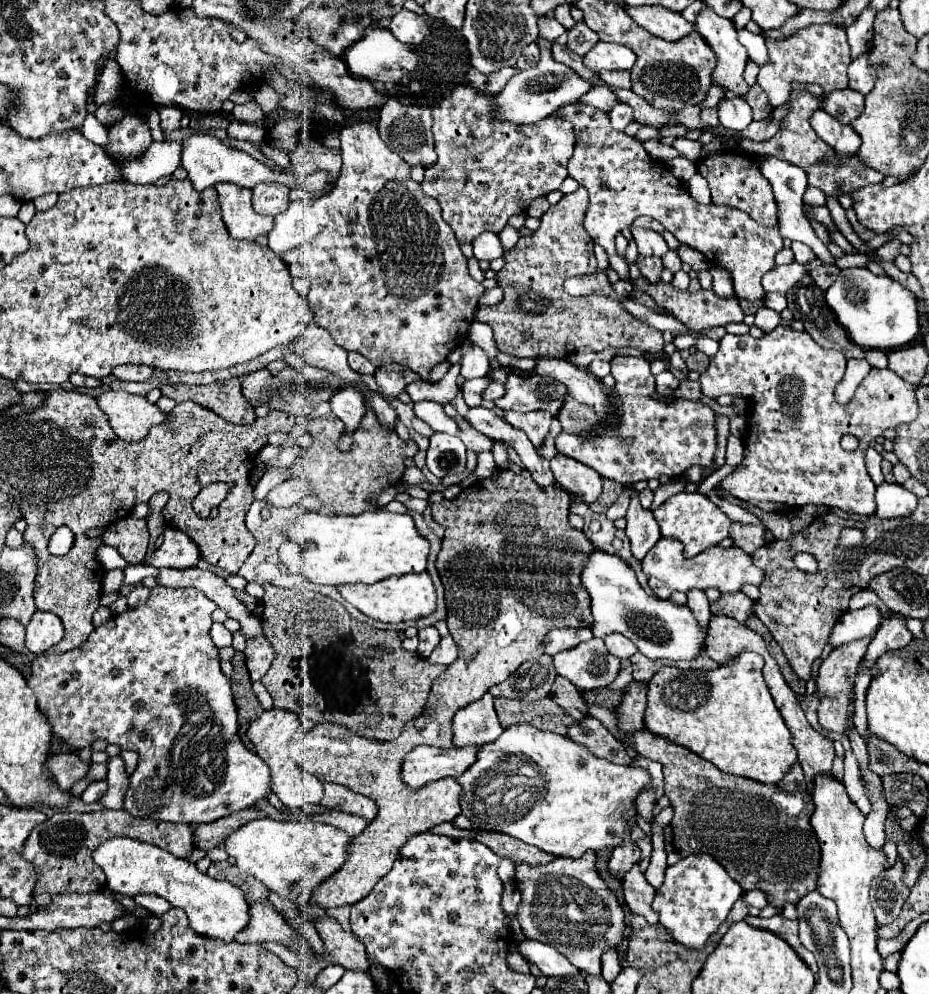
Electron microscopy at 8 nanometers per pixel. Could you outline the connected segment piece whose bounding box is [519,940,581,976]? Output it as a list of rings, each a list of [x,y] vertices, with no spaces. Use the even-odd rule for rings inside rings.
[[[523,940],[521,954],[529,962],[533,962],[545,976],[577,976],[581,974],[563,954],[559,954],[553,946],[537,942],[537,940]]]

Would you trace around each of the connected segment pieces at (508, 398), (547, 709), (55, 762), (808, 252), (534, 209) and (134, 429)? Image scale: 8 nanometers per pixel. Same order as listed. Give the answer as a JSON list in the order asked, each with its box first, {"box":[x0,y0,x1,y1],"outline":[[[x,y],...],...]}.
[{"box":[495,372,565,416],"outline":[[[509,372],[505,382],[507,394],[495,404],[501,410],[517,410],[517,412],[531,412],[531,410],[547,410],[553,416],[559,414],[565,396],[555,398],[553,388],[539,388],[539,376],[535,374],[519,374]]]},{"box":[495,696,575,736],"outline":[[[549,696],[543,700],[535,700],[535,702],[495,698],[495,710],[497,710],[499,722],[503,728],[507,728],[511,724],[531,724],[539,730],[547,730],[547,732],[565,736],[567,734],[565,728],[569,724],[575,724],[575,718],[571,718]]]},{"box":[47,754,91,790],"outline":[[[53,754],[47,760],[47,768],[53,776],[53,780],[59,784],[59,788],[71,790],[85,774],[89,772],[91,762],[81,760],[77,754]]]},{"box":[791,242,815,264],"outline":[[[793,242],[791,244],[791,250],[795,254],[795,262],[801,262],[801,264],[807,264],[815,258],[815,252],[807,246],[807,244],[801,244],[801,242]]]},{"box":[527,197,550,218],"outline":[[[539,197],[535,199],[527,210],[527,215],[535,218],[541,218],[541,216],[549,209],[550,204],[546,197]]]},{"box":[97,390,165,442],"outline":[[[109,390],[109,392],[103,392],[97,398],[97,404],[107,414],[109,424],[115,430],[115,434],[125,442],[141,442],[153,426],[159,426],[159,424],[165,422],[165,414],[155,404],[149,404],[145,400],[145,396],[135,396],[135,394],[127,394],[127,392]]]}]

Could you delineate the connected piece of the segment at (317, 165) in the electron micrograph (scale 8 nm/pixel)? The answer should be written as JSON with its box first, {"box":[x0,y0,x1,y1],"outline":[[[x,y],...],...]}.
{"box":[289,140,341,182],"outline":[[[307,140],[305,144],[297,146],[289,158],[295,168],[293,174],[313,174],[317,170],[327,170],[331,174],[331,182],[335,182],[341,170],[341,152],[329,150],[317,140]]]}

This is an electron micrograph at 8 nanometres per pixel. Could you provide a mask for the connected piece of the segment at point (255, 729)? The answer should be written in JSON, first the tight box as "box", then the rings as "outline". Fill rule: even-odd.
{"box":[247,710,323,802],"outline":[[[265,710],[261,716],[257,716],[249,730],[247,730],[247,740],[253,744],[255,752],[259,758],[271,768],[271,790],[275,794],[309,794],[309,798],[317,798],[321,802],[323,786],[317,778],[307,774],[303,768],[299,768],[299,756],[301,756],[301,738],[305,732],[309,732],[313,726],[317,726],[307,718],[297,718],[293,712],[285,710]]]}

